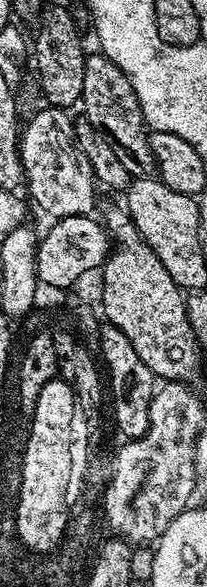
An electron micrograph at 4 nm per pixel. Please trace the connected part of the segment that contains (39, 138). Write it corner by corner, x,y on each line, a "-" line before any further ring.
42,107
27,125
25,122
18,143
24,189
30,192
29,200
34,200
50,219
87,216
95,212
94,172
74,138
74,121
70,115
65,109

